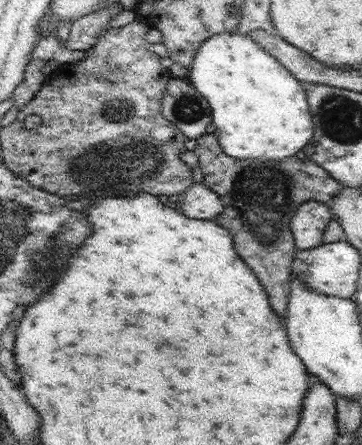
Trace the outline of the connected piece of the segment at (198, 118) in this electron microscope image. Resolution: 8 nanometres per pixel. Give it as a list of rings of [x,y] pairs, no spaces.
[[[172,76],[161,103],[164,118],[186,138],[198,138],[212,132],[212,111],[204,96],[186,78]]]

